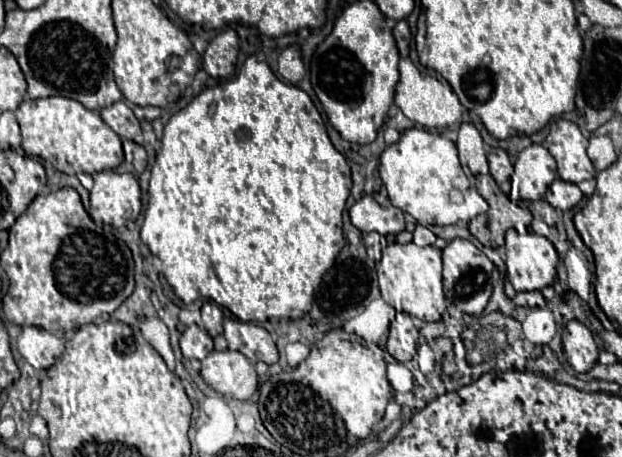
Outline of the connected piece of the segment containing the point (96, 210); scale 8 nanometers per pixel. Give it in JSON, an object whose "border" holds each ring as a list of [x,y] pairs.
{"border":[[[98,172],[90,190],[90,214],[100,222],[120,228],[128,220],[136,220],[142,210],[140,186],[134,174]]]}

